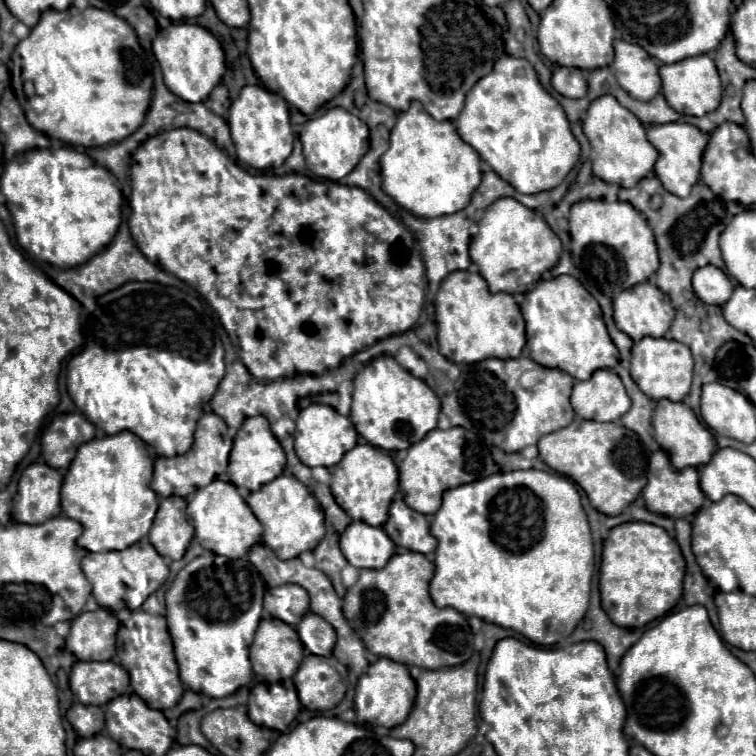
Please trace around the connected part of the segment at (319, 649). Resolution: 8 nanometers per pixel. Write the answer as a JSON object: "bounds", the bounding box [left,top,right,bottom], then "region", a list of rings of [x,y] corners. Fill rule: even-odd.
{"bounds":[297,612,335,656],"region":[[[307,612],[297,626],[297,634],[311,654],[331,656],[335,646],[335,630],[327,620],[319,618],[319,614]]]}

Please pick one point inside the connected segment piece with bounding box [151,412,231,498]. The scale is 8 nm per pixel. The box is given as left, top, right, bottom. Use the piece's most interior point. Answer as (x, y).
(181, 475)

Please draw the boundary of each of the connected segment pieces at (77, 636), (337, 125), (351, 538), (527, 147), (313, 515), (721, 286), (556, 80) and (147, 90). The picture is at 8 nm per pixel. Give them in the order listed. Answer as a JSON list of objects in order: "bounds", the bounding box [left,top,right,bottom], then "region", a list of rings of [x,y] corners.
[{"bounds":[65,608,119,660],"region":[[[105,608],[95,612],[81,612],[73,618],[69,636],[65,638],[67,650],[75,654],[77,660],[111,660],[115,656],[115,640],[117,640],[119,620]]]},{"bounds":[299,108,369,180],"region":[[[331,108],[323,116],[307,120],[301,128],[299,140],[303,144],[303,156],[307,168],[327,180],[341,180],[345,178],[361,160],[361,156],[369,150],[369,130],[367,124],[361,122],[357,116],[347,112],[345,108]]]},{"bounds":[341,522,395,568],"region":[[[351,522],[341,538],[341,552],[355,568],[383,568],[395,552],[395,544],[383,528]]]},{"bounds":[455,56,579,194],"region":[[[501,56],[491,74],[481,78],[465,98],[465,106],[455,120],[457,132],[505,182],[515,186],[521,194],[537,194],[557,188],[579,160],[579,142],[569,130],[567,116],[561,104],[543,90],[533,66],[523,58]]]},{"bounds":[247,474,325,560],"region":[[[281,474],[273,482],[265,484],[261,490],[253,492],[247,498],[247,504],[257,520],[263,524],[263,544],[275,550],[281,560],[295,558],[305,550],[313,550],[325,534],[323,510],[319,502],[295,476]]]},{"bounds":[693,266,733,306],"region":[[[703,266],[693,274],[693,290],[705,304],[721,306],[731,296],[733,284],[717,266]]]},{"bounds":[551,68,587,98],"region":[[[555,68],[551,84],[559,94],[567,98],[583,98],[587,94],[587,82],[577,68]]]},{"bounds":[17,6,153,148],"region":[[[71,6],[63,12],[45,10],[31,34],[19,42],[17,52],[23,58],[23,80],[35,84],[35,98],[31,102],[41,118],[41,132],[47,136],[91,148],[121,142],[143,124],[145,108],[149,108],[151,100],[153,76],[133,28],[123,18],[99,8],[77,10]]]}]

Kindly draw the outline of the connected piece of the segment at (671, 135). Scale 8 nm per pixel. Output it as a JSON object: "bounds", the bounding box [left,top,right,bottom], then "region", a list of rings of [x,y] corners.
{"bounds":[647,122,707,196],"region":[[[669,122],[647,128],[647,140],[659,150],[659,158],[655,162],[655,174],[665,186],[667,192],[675,196],[687,196],[691,188],[699,182],[699,166],[703,158],[703,150],[707,146],[707,134],[687,122]]]}

